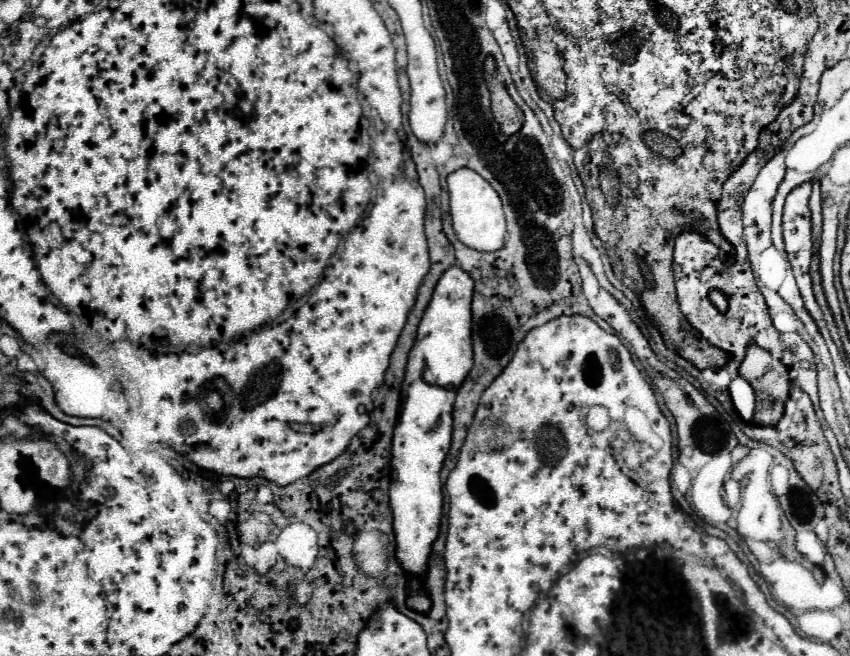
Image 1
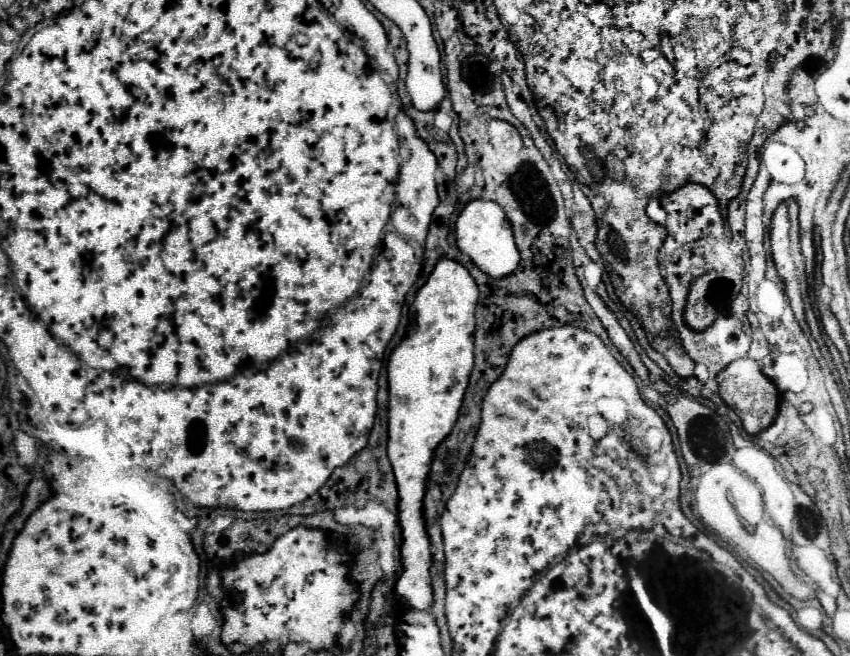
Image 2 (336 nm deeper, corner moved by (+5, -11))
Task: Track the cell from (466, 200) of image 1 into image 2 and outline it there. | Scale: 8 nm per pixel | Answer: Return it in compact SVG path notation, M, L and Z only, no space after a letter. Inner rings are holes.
M485 199L469 201L455 223L455 237L457 237L457 247L463 253L467 253L471 261L493 279L511 275L519 265L519 251L515 247L511 223L505 217L505 211L495 201L485 201Z

